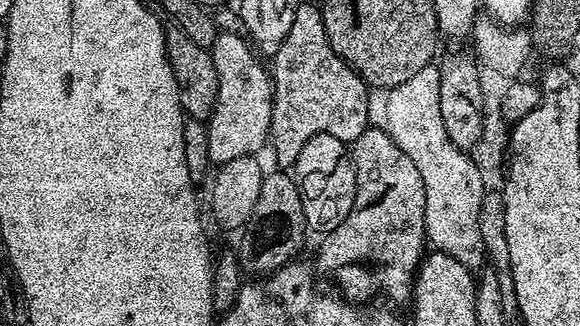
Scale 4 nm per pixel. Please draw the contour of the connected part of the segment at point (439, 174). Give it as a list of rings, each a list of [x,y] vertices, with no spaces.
[[[435,64],[422,67],[422,71],[406,79],[406,83],[398,83],[398,87],[387,90],[386,97],[383,124],[394,143],[410,155],[414,167],[418,167],[418,175],[422,175],[422,187],[426,187],[424,236],[427,244],[435,252],[458,259],[462,267],[483,270],[486,254],[482,231],[478,231],[478,211],[486,190],[473,158],[446,135],[446,123],[442,123],[439,68]]]

